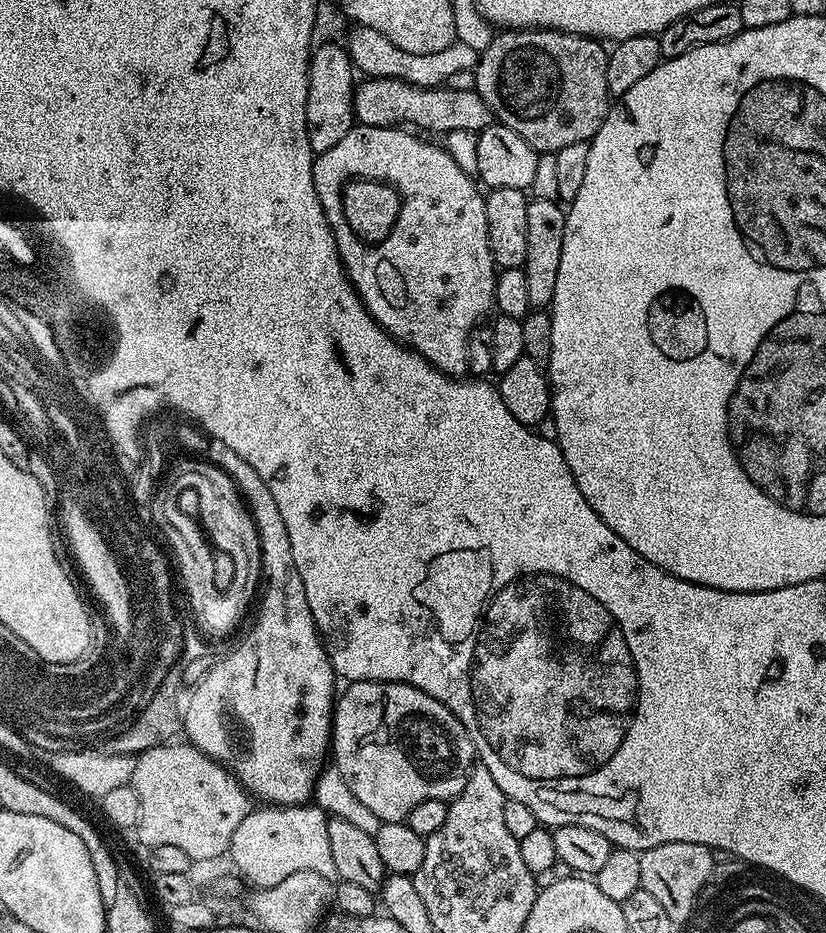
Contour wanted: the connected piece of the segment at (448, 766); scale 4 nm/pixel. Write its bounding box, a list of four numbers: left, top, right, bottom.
[330,680,476,824]

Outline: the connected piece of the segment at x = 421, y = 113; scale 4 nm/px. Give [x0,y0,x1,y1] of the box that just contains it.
[352,78,494,134]

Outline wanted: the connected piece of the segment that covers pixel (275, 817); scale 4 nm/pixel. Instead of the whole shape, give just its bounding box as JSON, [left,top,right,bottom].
[230,806,335,889]

